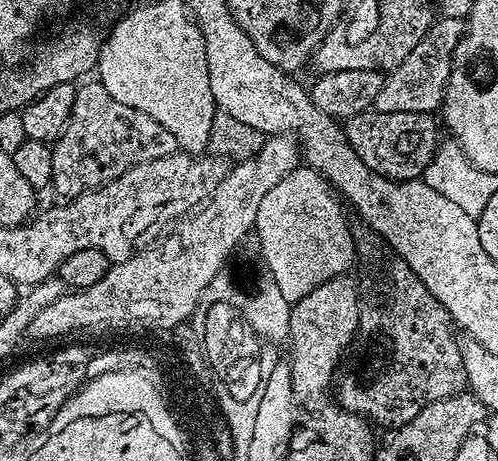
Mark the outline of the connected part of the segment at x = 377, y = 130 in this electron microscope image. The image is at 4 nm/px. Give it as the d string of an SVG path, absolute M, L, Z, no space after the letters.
M377 110L362 111L346 120L345 130L353 153L386 179L406 181L423 176L426 167L433 161L434 153L441 142L441 123L432 112L381 113Z

